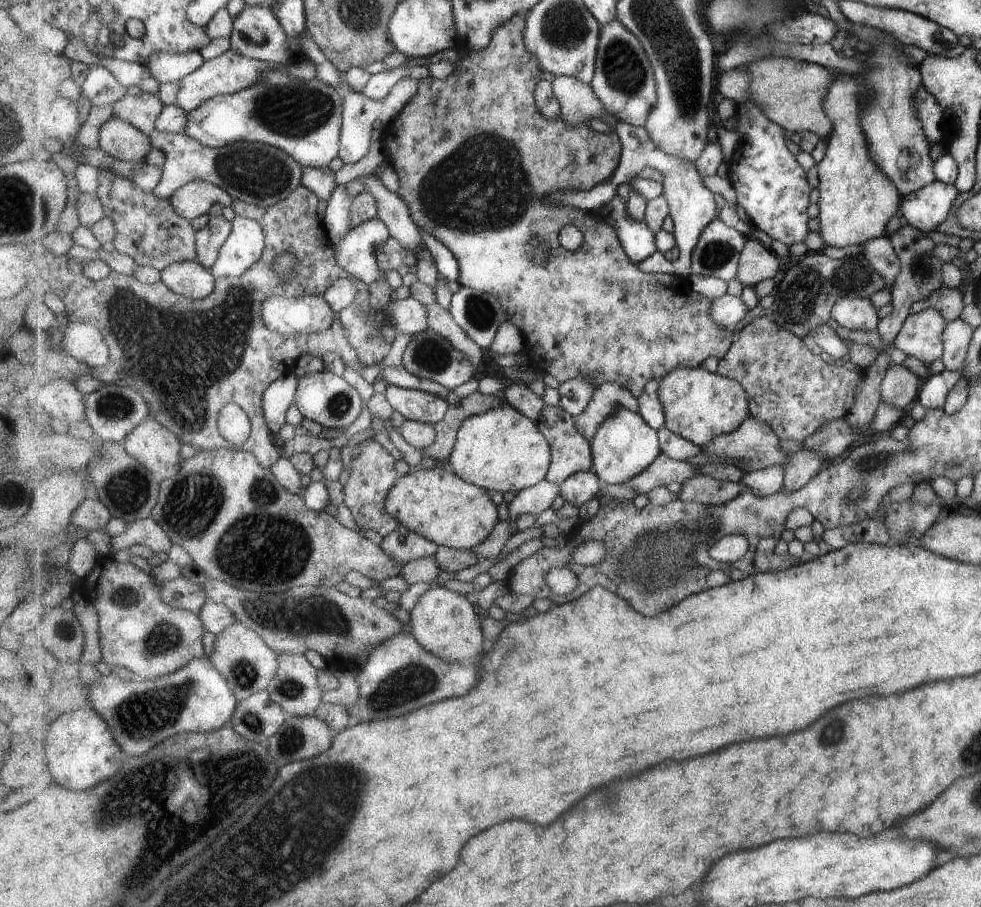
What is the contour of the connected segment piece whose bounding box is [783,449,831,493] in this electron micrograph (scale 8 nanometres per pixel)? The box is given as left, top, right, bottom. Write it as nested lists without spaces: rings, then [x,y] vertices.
[[[805,449],[789,456],[788,462],[783,465],[786,472],[783,490],[789,493],[801,490],[817,473],[831,464],[820,453]]]

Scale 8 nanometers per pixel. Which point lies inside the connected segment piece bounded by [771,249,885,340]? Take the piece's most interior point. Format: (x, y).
(807, 293)

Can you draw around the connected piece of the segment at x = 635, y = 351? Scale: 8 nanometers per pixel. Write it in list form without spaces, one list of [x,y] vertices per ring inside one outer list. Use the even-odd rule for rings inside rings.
[[[526,13],[513,16],[499,25],[493,33],[491,42],[481,50],[471,51],[465,49],[463,59],[455,62],[456,69],[447,78],[422,78],[418,81],[418,91],[400,111],[383,126],[381,132],[382,146],[387,162],[399,173],[399,190],[405,202],[409,205],[411,216],[415,224],[423,231],[427,231],[441,239],[455,254],[460,262],[460,280],[462,286],[468,286],[485,291],[500,297],[502,305],[506,308],[508,318],[520,325],[526,336],[525,354],[533,364],[533,370],[549,373],[562,384],[575,378],[584,376],[598,387],[606,382],[619,383],[627,387],[636,397],[640,397],[645,387],[653,379],[663,380],[669,372],[676,368],[695,368],[709,358],[715,356],[718,360],[725,358],[729,349],[736,342],[739,335],[735,335],[732,328],[722,327],[712,315],[714,301],[701,293],[695,292],[688,277],[667,273],[645,273],[639,271],[637,265],[630,259],[624,244],[618,237],[616,226],[607,224],[605,220],[597,222],[591,218],[589,222],[573,222],[559,218],[559,205],[545,203],[554,191],[590,191],[598,184],[610,181],[622,157],[622,140],[616,130],[610,133],[596,131],[587,125],[571,126],[563,119],[552,121],[543,118],[538,113],[536,105],[536,87],[544,80],[543,66],[540,60],[526,47],[524,30],[528,18]],[[565,224],[575,226],[584,237],[583,243],[575,251],[567,250],[559,244],[559,232]],[[541,243],[548,250],[548,262],[545,265],[534,263],[534,250]]]

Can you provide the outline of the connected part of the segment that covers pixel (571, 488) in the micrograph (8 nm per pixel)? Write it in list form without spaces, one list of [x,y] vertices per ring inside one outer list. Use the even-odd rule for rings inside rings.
[[[579,471],[560,486],[560,494],[565,501],[579,508],[595,497],[603,486],[601,477],[595,471]]]

